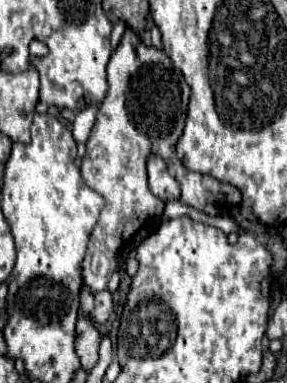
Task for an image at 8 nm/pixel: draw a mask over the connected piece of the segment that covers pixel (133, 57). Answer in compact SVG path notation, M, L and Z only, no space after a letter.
M128 29L110 57L108 93L100 103L96 117L94 141L106 149L106 155L92 161L82 161L80 167L86 185L100 193L106 201L90 235L88 253L82 263L82 281L92 295L104 291L108 279L116 271L116 255L122 239L130 239L146 222L162 214L164 203L150 193L146 181L146 157L150 153L158 153L168 163L170 173L180 181L182 203L202 211L208 203L226 205L230 201L230 205L238 205L242 199L236 187L228 187L214 177L188 171L176 157L174 145L184 129L188 97L190 87L172 61L160 49L140 43L134 31Z

